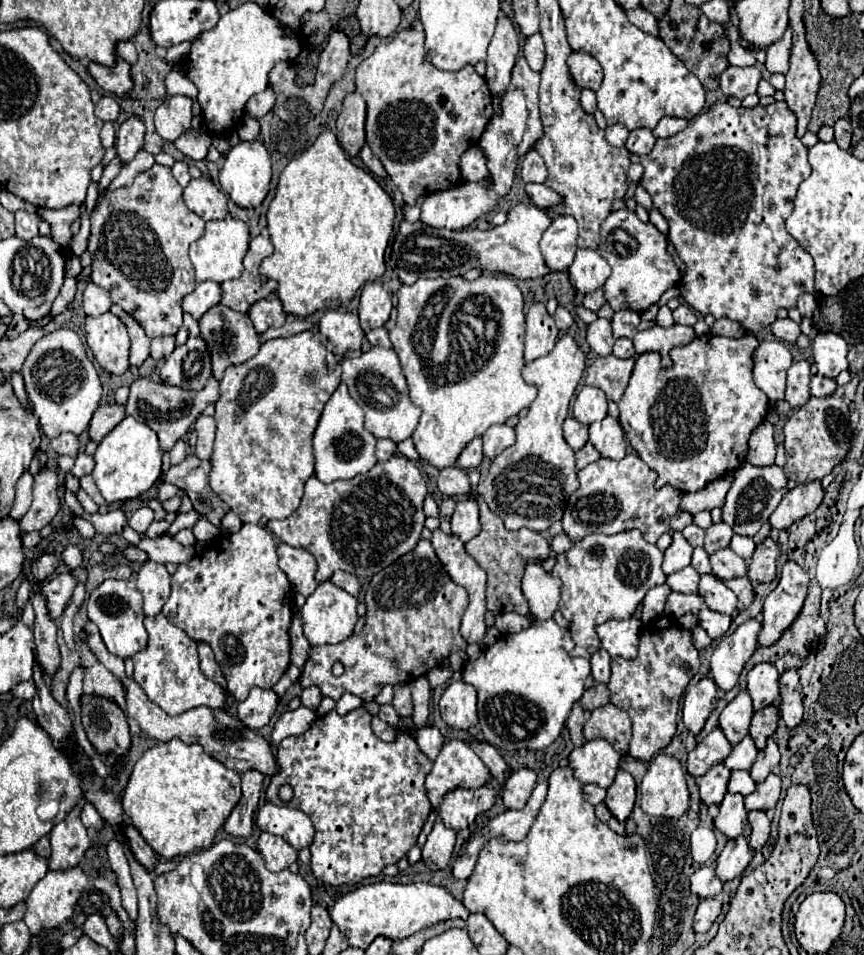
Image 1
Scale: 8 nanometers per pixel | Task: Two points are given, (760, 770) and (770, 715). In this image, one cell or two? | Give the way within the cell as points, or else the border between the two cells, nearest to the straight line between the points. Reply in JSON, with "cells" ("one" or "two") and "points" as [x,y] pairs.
{"cells":"two","points":[[758,751],[763,751],[765,749],[767,740],[770,739],[770,737],[774,737]]}

